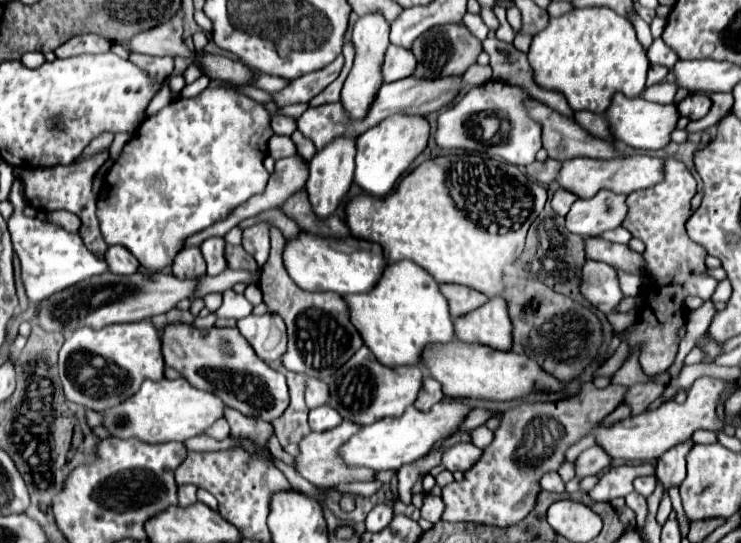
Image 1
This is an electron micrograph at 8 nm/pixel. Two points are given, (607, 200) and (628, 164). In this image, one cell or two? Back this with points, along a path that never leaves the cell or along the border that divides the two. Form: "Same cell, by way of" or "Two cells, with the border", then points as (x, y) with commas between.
Two cells, with the border (578, 198), (590, 199), (591, 197), (594, 197), (601, 189), (610, 189), (615, 193), (625, 194), (626, 196)

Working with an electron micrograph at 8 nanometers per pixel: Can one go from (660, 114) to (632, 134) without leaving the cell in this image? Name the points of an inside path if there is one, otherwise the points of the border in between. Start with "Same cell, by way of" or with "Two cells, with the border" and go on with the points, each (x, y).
Same cell, by way of (645, 119)

